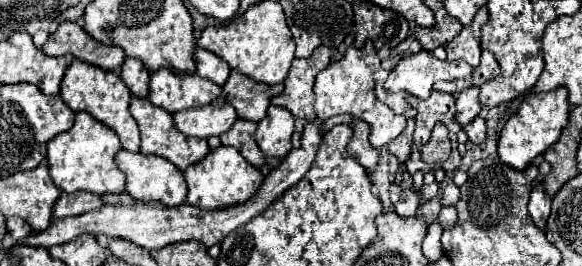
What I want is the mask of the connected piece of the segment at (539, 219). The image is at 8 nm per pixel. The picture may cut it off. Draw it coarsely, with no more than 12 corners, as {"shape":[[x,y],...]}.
{"shape":[[542,185],[532,189],[528,213],[544,231],[550,215],[550,197]]}

